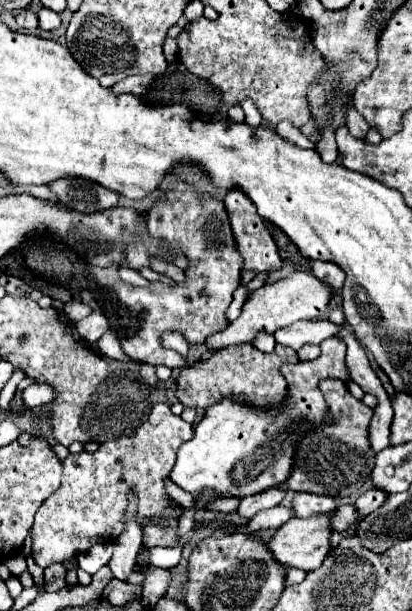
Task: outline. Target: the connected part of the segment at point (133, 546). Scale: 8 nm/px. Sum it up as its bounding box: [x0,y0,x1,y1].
[109,495,143,581]

